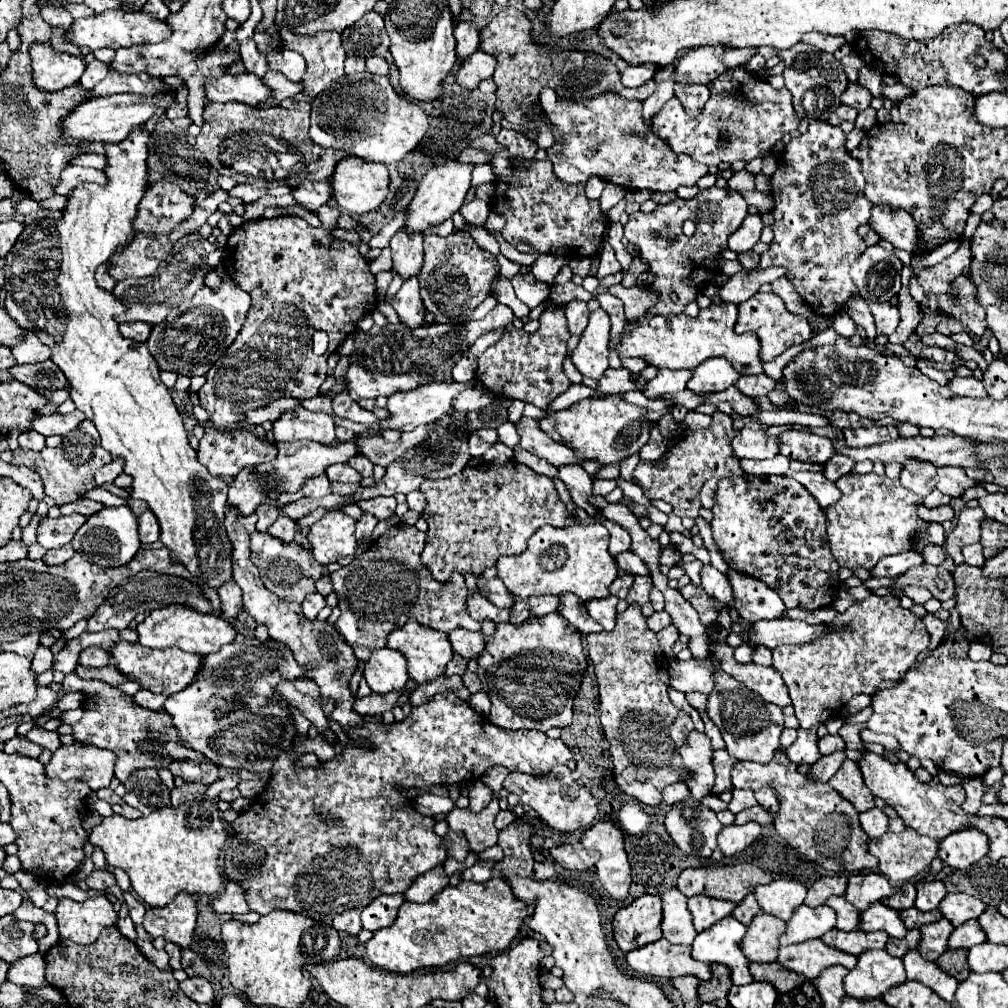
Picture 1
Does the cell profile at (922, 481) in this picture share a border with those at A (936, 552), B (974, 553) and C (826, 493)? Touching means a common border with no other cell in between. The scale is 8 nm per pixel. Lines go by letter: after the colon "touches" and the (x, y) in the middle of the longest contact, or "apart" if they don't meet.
A: apart
B: apart
C: apart

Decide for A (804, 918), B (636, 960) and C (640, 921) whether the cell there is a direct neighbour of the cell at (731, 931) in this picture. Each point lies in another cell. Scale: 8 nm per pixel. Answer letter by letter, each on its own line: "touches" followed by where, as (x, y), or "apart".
A: apart
B: touches (697, 959)
C: apart

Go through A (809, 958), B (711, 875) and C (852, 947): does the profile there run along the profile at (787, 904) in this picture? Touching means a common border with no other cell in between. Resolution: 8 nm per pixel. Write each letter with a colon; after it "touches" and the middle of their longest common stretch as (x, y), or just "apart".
A: apart
B: touches (762, 884)
C: apart

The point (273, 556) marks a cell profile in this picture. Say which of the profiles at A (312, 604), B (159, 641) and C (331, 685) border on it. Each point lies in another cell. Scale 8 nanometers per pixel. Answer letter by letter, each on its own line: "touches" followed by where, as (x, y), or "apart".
A: touches (306, 596)
B: apart
C: touches (260, 576)

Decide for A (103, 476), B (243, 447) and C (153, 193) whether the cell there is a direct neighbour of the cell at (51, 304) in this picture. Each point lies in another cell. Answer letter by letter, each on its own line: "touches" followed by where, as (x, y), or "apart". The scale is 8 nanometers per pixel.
A: touches (123, 460)
B: touches (208, 468)
C: touches (137, 207)

